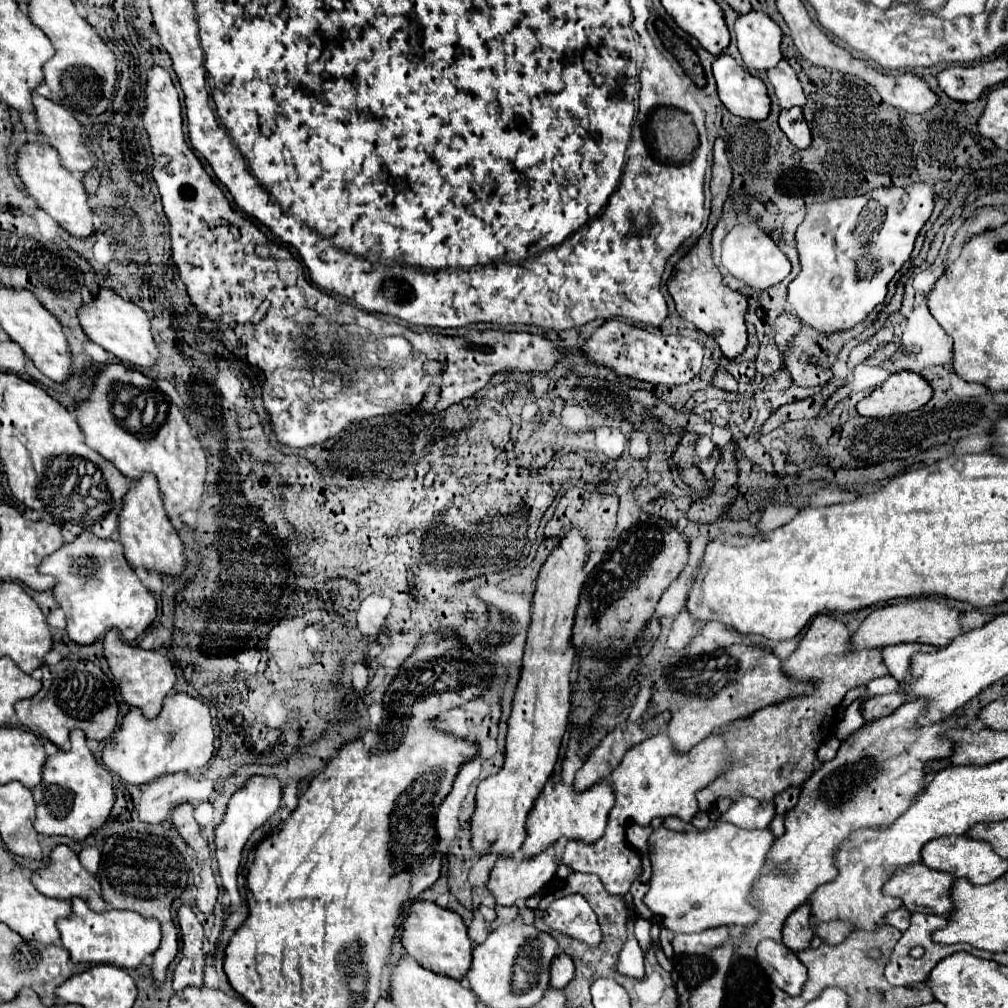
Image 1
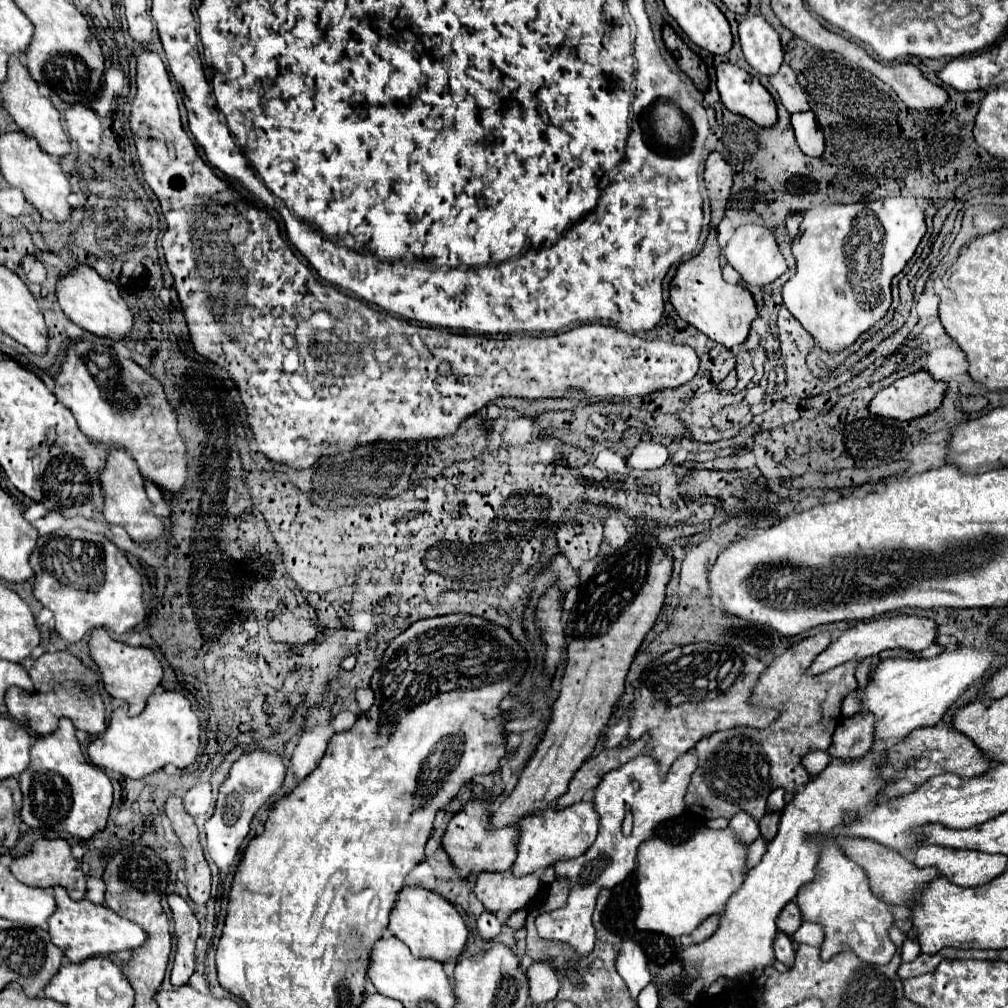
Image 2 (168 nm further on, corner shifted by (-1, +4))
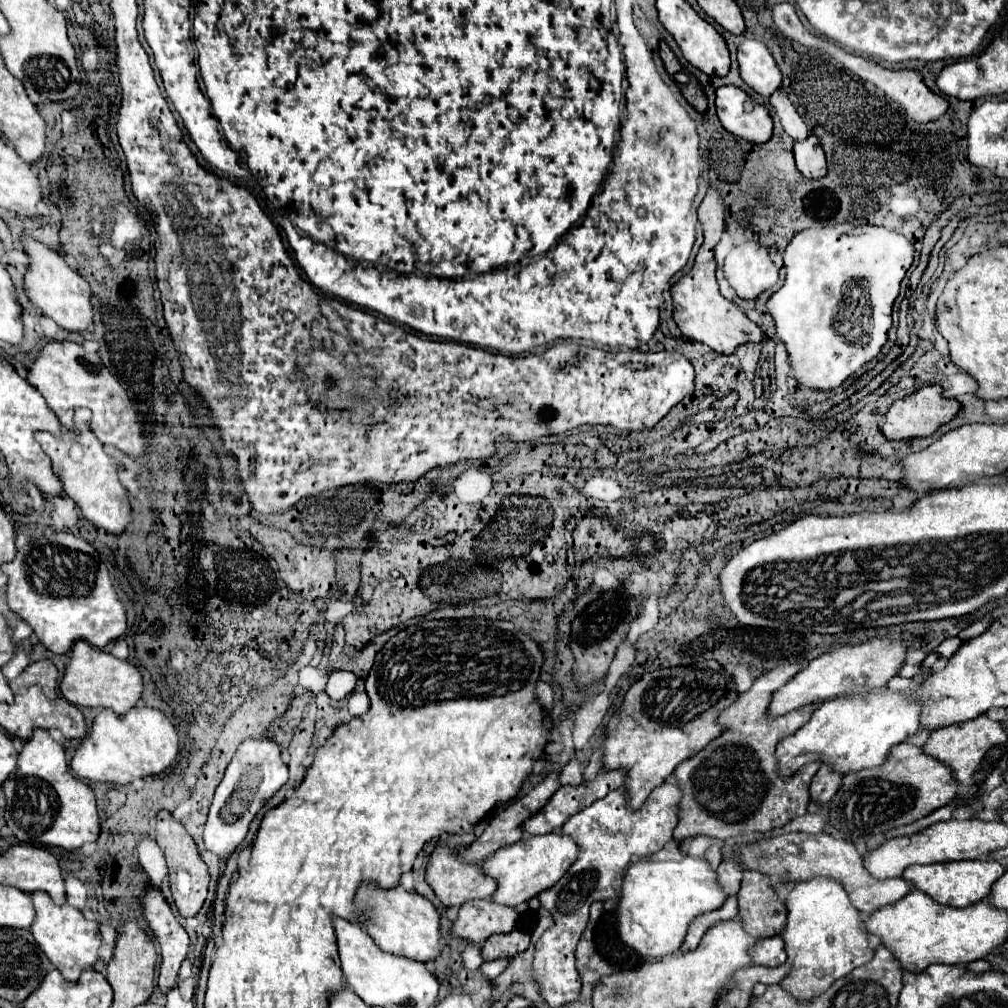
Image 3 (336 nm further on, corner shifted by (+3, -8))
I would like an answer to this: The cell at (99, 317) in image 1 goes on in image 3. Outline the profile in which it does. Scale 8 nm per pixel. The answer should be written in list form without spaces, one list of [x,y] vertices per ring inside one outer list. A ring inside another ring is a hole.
[[[21,237],[21,241],[25,245],[25,253],[31,259],[29,271],[25,275],[25,291],[29,299],[41,309],[43,315],[51,317],[59,327],[73,333],[91,331],[93,329],[93,291],[89,283],[77,271],[73,271],[57,251],[47,249],[43,243],[31,237]]]

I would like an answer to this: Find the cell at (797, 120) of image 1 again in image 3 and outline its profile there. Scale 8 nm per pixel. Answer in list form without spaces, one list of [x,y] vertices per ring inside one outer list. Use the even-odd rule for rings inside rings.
[[[809,133],[807,139],[795,143],[795,161],[797,169],[807,177],[807,179],[817,179],[827,173],[827,163],[825,163],[825,153],[821,149],[819,139]]]

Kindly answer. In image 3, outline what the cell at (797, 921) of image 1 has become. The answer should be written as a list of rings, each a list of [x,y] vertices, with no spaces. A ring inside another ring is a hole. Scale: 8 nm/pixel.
[[[751,869],[743,871],[739,889],[739,917],[745,931],[753,937],[781,935],[787,923],[785,903],[775,895],[767,875]]]

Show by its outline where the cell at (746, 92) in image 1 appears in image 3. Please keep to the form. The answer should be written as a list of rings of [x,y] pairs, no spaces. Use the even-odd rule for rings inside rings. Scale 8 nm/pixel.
[[[725,85],[717,89],[717,117],[721,125],[751,143],[765,143],[773,135],[773,121],[769,111],[753,103],[751,97],[735,87],[735,85]]]

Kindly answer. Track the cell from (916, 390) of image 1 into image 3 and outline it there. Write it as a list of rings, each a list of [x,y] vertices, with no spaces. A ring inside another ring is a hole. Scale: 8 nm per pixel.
[[[927,385],[915,391],[913,395],[897,399],[885,413],[885,423],[881,427],[881,433],[887,439],[911,439],[911,437],[927,437],[933,431],[937,431],[943,423],[951,421],[953,415],[959,411],[959,403],[955,399],[945,399],[941,391],[943,389],[939,385]]]

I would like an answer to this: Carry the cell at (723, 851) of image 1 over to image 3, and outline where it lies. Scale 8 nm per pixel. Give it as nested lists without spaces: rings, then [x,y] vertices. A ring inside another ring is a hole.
[[[685,855],[681,861],[637,861],[623,881],[619,901],[619,935],[643,957],[663,957],[679,951],[691,921],[697,915],[719,909],[725,893],[717,883],[717,873],[705,857]]]

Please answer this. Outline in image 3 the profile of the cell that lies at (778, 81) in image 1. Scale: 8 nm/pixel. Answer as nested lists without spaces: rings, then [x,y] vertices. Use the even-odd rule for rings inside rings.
[[[777,89],[769,101],[771,101],[773,109],[777,111],[777,115],[781,119],[781,125],[783,125],[787,135],[791,135],[795,141],[801,141],[809,135],[809,129],[807,129],[805,121],[801,119],[801,115],[793,107],[793,103],[787,99],[783,89]]]

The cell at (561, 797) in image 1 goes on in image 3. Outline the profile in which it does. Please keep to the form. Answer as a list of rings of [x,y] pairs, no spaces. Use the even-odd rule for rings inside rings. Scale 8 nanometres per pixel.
[[[553,831],[547,835],[529,835],[525,833],[515,845],[507,845],[499,851],[495,851],[491,857],[483,861],[483,871],[497,879],[499,887],[493,895],[495,903],[517,907],[523,901],[529,901],[531,897],[539,895],[549,885],[555,885],[567,869],[575,863],[579,855],[579,845],[575,845],[573,837],[567,837],[561,831]]]

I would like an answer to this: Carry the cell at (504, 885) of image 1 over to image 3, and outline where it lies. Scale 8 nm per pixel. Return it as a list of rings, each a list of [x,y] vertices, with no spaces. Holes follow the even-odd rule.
[[[473,899],[461,905],[459,919],[455,919],[451,933],[481,945],[495,933],[513,931],[517,919],[519,911],[515,907],[499,905],[493,899]]]

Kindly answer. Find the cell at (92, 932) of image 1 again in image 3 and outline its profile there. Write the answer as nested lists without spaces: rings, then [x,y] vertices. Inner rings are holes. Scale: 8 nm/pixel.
[[[37,891],[33,893],[33,905],[37,909],[37,917],[31,925],[33,937],[47,959],[61,971],[61,975],[75,983],[79,973],[87,967],[93,967],[99,961],[99,949],[103,945],[99,923],[95,919],[87,919],[79,909],[71,905],[55,905],[47,893]]]

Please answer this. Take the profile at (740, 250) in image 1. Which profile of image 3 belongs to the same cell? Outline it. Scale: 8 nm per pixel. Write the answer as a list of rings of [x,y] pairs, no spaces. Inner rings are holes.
[[[757,241],[737,245],[727,255],[723,271],[729,285],[741,299],[757,299],[779,279],[777,267],[769,259],[769,251]]]

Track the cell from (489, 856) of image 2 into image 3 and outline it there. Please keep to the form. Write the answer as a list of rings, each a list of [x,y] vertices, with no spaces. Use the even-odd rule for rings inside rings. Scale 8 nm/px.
[[[435,847],[427,863],[427,883],[433,887],[435,895],[445,907],[463,905],[469,899],[487,899],[495,893],[497,881],[483,873],[483,867],[477,863],[469,863],[463,857],[455,857],[455,851],[449,847]]]

